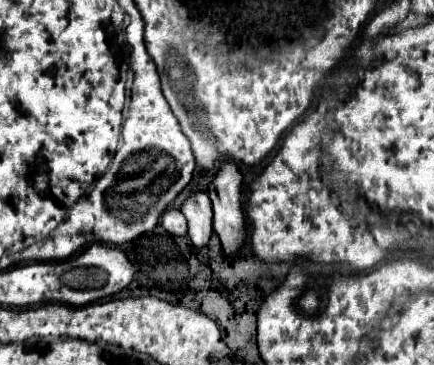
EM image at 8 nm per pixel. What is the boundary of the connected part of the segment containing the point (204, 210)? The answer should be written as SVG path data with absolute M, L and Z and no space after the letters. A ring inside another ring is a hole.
M196 191L190 195L180 211L188 219L188 237L194 247L204 247L212 235L212 207L210 199L204 191Z

